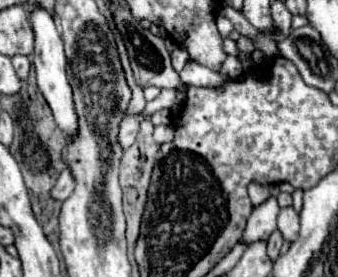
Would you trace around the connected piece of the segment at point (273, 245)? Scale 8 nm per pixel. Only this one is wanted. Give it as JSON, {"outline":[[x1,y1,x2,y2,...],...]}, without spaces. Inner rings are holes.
{"outline":[[275,231,275,233,269,237,269,241,267,241,267,253,269,253,271,261,275,261,275,259,277,259,277,255,279,255,279,249,281,249,281,243,283,243,281,231]]}

